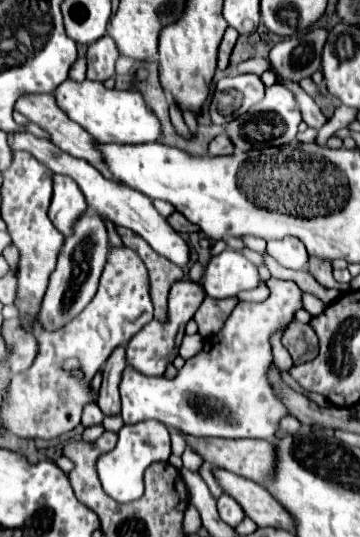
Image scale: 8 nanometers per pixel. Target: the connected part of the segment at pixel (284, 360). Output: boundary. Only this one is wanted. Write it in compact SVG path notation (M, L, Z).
M287 326L279 329L270 339L272 344L273 361L281 372L288 372L293 366L293 360L281 342L281 330L285 331L286 329Z

